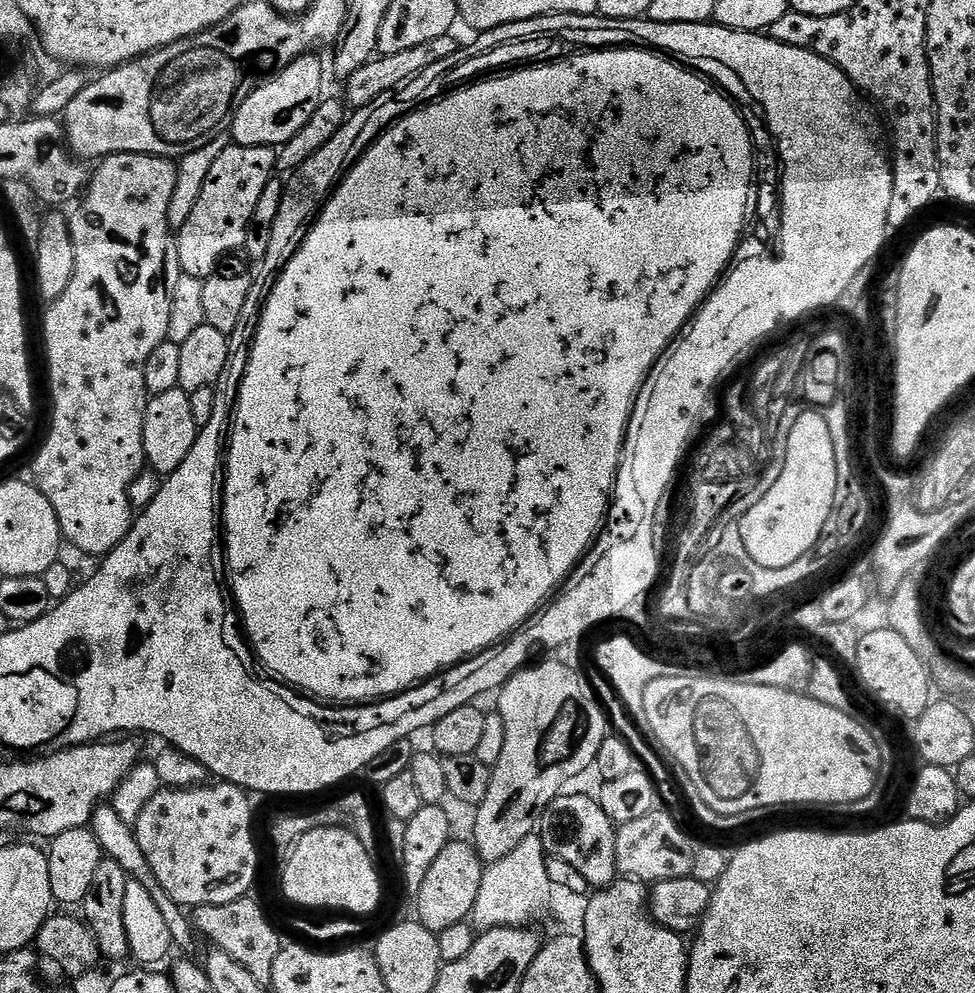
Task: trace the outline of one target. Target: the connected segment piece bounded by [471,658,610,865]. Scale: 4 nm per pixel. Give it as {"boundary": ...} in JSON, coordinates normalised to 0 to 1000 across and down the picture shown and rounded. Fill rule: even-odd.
{"boundary":[[[567,663],[549,669],[528,677],[512,693],[508,702],[510,705],[507,713],[515,723],[518,743],[515,760],[504,774],[503,796],[498,796],[498,804],[494,804],[494,808],[488,811],[490,828],[486,831],[486,844],[483,847],[488,851],[488,859],[496,865],[497,871],[518,864],[541,841],[551,837],[554,821],[560,816],[560,812],[564,812],[564,808],[568,808],[568,804],[586,791],[583,789],[590,781],[597,780],[602,773],[606,774],[610,770],[617,747],[626,740],[624,721],[619,718],[606,687],[597,678]]]}

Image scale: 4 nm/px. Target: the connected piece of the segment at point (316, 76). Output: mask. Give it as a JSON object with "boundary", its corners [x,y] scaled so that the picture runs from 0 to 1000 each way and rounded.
{"boundary":[[[324,54],[308,56],[297,66],[288,68],[277,81],[266,85],[248,103],[238,121],[236,137],[241,144],[248,147],[273,147],[283,149],[297,143],[314,123],[318,123],[322,111],[326,111],[328,102],[333,100],[332,93],[332,64]]]}

